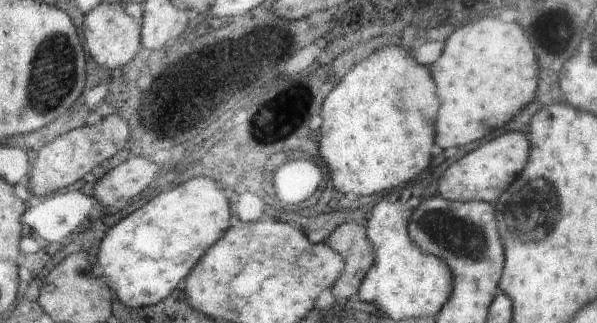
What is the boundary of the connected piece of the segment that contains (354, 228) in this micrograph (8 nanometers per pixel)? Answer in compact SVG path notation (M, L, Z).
M361 221L338 223L324 242L338 252L345 262L343 273L331 288L336 304L360 301L360 285L375 259L375 250L368 240L366 227L361 225Z

